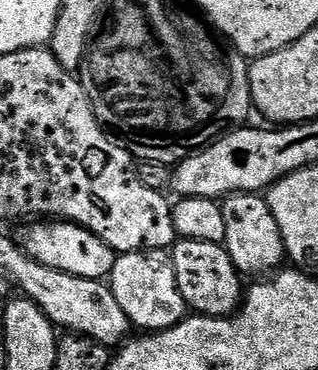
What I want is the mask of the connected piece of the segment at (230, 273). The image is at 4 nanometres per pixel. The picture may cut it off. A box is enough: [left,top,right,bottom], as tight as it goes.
[170,239,244,317]

